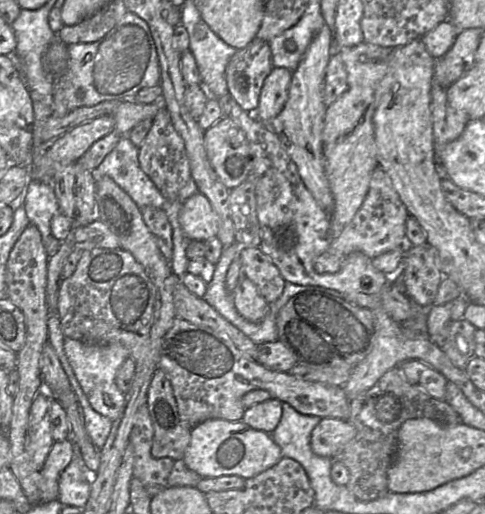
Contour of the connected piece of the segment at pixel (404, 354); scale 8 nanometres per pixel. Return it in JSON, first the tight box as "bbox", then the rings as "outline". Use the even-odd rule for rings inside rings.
{"bbox":[343,310,461,401],"outline":[[[372,310],[375,325],[375,343],[372,351],[354,369],[343,389],[350,401],[370,389],[390,369],[408,360],[418,360],[435,368],[450,382],[461,376],[461,369],[455,367],[440,347],[434,344],[428,334],[406,330],[401,323],[392,319],[384,310]]]}

